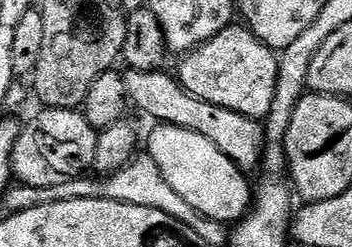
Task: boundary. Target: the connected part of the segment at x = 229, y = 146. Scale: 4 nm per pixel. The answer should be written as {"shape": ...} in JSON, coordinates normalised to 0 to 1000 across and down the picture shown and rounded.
{"shape":[[[366,287],[352,300],[366,372],[366,405],[446,498],[531,514],[531,530],[565,530],[585,563],[599,563],[645,644],[699,692],[727,688],[741,660],[753,583],[753,530],[744,494],[724,474],[679,466],[679,449],[645,449],[645,433],[611,433],[523,360],[500,308],[477,312],[477,291],[409,296]]]}

